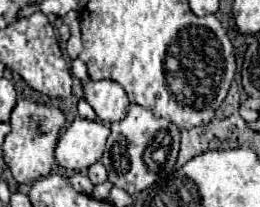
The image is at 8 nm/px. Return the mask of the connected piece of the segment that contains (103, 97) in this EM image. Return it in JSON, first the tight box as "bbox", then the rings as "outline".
{"bbox":[83,79,129,123],"outline":[[[89,79],[83,85],[83,91],[85,91],[85,101],[93,107],[93,111],[103,123],[115,123],[125,117],[129,99],[119,83],[111,79],[101,79],[101,81]]]}

